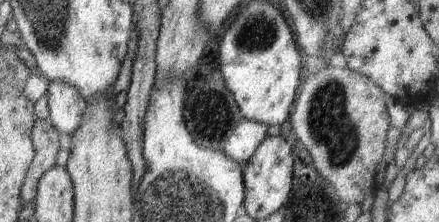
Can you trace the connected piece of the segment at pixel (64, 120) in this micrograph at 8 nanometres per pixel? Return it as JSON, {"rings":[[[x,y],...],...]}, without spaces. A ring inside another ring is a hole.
{"rings":[[[47,80],[49,121],[62,134],[79,129],[87,102],[75,86],[59,80]]]}

